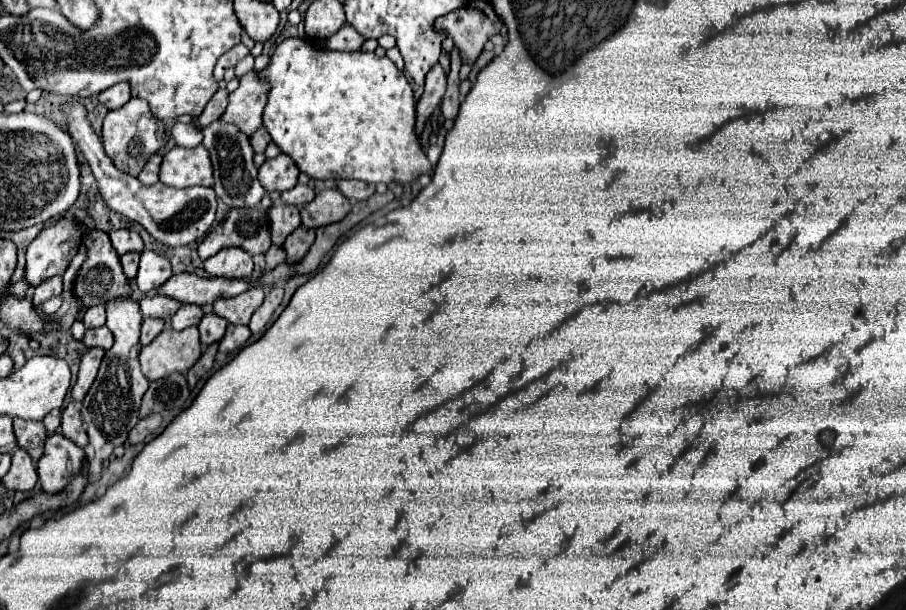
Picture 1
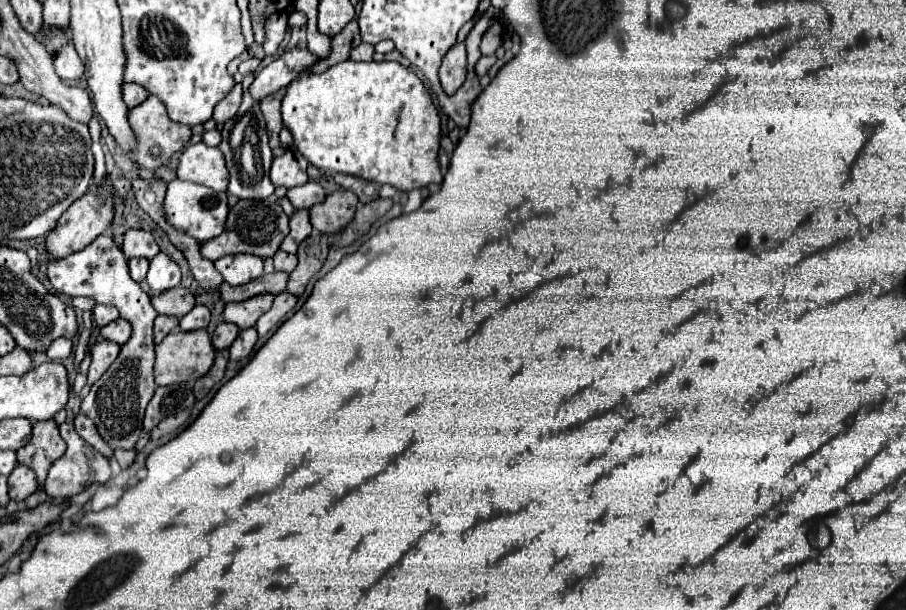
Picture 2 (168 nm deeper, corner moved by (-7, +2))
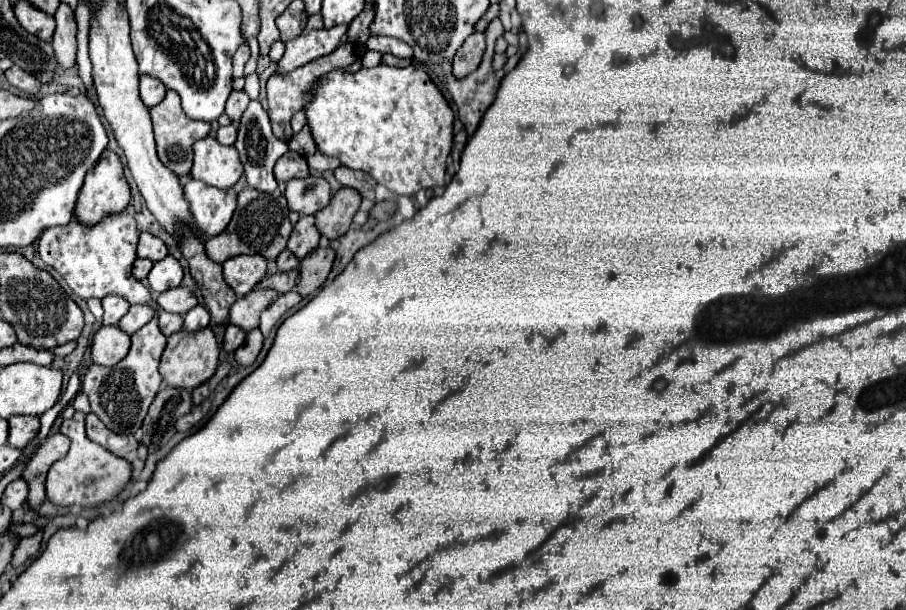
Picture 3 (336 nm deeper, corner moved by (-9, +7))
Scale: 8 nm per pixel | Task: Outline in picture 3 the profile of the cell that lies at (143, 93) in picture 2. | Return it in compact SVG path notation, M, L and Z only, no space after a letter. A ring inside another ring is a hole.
M140 75L140 99L144 105L152 107L160 103L166 95L166 87L160 79L154 79L150 75Z

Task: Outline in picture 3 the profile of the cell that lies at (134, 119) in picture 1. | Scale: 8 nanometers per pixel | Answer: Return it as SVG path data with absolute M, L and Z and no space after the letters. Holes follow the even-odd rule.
M168 91L164 101L160 101L158 105L150 107L150 117L152 117L152 125L154 125L154 137L156 137L156 151L158 151L158 159L172 169L176 175L184 175L190 173L190 165L192 165L192 143L206 137L210 133L210 123L204 121L192 121L188 117L184 117L184 111L180 109L180 97L178 93Z

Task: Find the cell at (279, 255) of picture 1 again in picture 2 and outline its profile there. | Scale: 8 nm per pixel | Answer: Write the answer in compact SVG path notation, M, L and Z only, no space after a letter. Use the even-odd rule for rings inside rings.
M278 250L276 252L276 256L274 256L274 270L278 272L292 272L294 268L296 268L296 264L298 264L298 258L294 256L294 254L286 254L284 250Z

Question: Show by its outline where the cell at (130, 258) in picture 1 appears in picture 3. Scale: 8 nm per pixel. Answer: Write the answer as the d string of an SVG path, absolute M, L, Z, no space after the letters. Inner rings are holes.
M136 259L134 261L134 267L132 267L132 275L136 277L136 279L144 279L148 273L150 273L150 269L152 269L152 261L148 261L148 259Z

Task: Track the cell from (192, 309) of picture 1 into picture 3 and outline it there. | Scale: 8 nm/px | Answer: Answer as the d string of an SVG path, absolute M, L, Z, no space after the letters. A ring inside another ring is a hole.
M196 305L194 309L190 309L190 311L184 315L184 329L186 329L186 331L204 329L204 327L208 327L208 323L210 323L210 313L208 313L202 305Z

